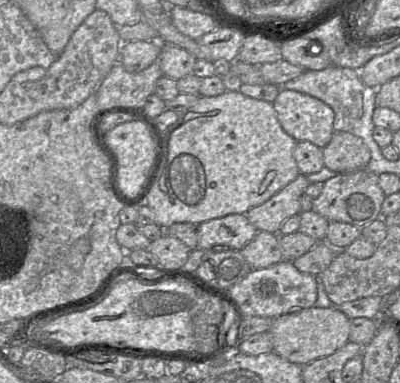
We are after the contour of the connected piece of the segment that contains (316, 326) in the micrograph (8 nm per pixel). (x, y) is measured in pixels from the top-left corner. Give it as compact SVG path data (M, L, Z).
M313 306L275 317L269 332L273 337L274 352L290 362L304 366L343 347L349 341L350 328L350 319L339 309L333 306Z

